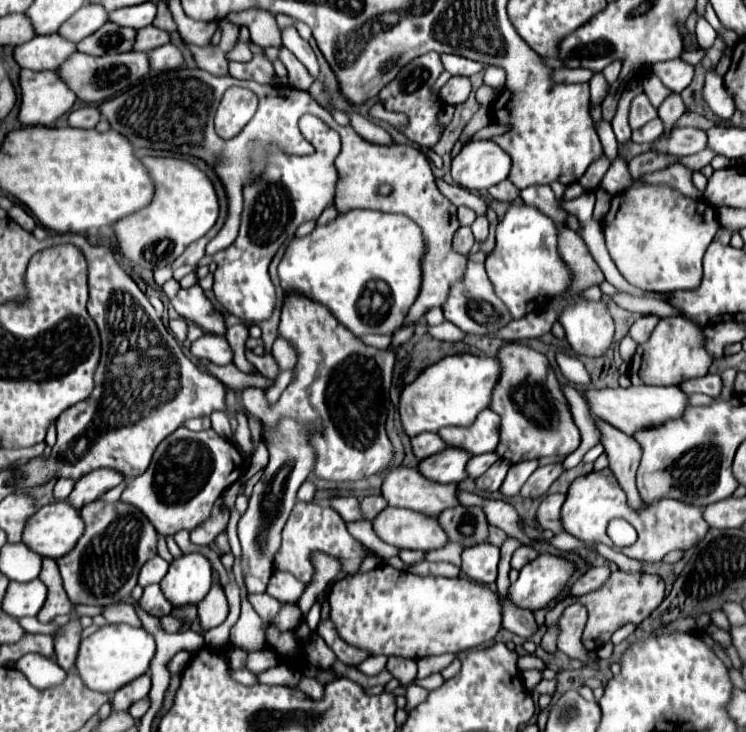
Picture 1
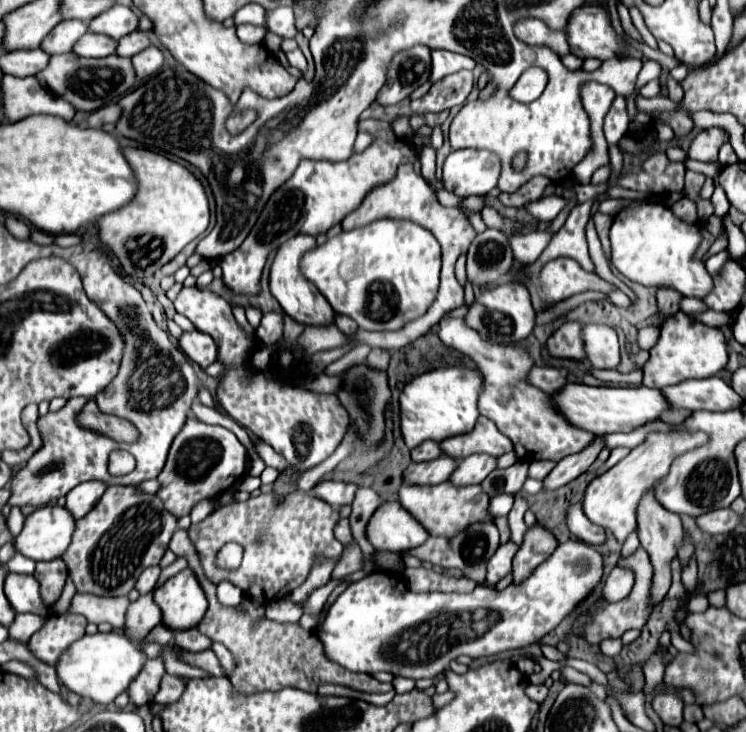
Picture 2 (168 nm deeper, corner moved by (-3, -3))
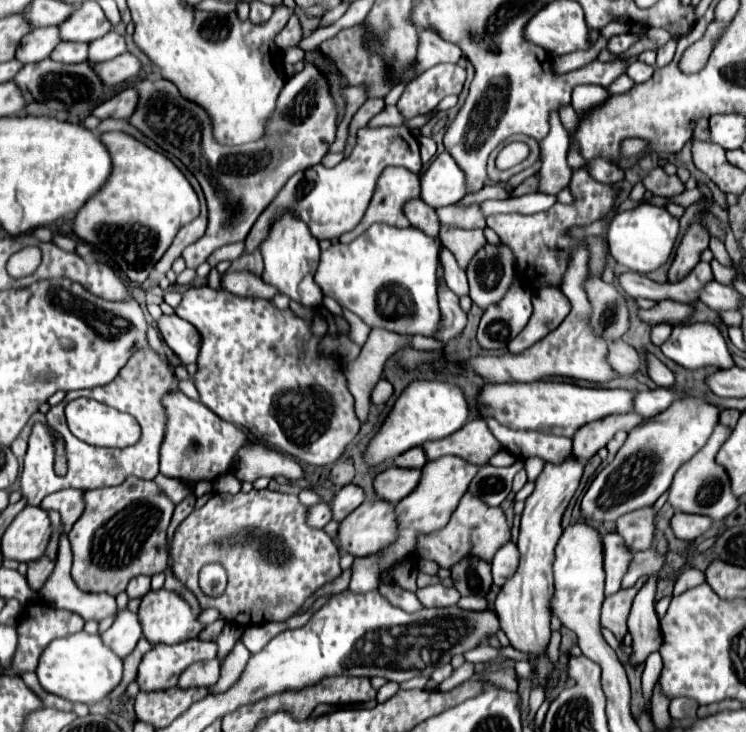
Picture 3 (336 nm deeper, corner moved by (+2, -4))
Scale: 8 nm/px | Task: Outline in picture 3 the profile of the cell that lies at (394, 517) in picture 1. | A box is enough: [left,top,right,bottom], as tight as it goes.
[340,500,398,556]

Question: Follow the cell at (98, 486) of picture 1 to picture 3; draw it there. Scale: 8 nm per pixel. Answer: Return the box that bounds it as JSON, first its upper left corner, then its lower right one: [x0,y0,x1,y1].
[40,488,84,534]

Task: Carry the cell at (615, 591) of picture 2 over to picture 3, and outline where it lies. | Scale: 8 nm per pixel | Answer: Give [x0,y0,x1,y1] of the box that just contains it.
[622,548,664,590]

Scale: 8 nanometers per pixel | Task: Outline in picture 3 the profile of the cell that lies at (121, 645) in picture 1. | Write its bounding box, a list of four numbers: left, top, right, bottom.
[36,632,122,706]

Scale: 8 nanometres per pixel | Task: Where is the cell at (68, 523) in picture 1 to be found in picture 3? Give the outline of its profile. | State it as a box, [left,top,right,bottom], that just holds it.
[2,506,54,562]

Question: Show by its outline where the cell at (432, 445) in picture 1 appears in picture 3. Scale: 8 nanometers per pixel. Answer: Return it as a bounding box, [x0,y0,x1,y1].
[394,446,426,468]

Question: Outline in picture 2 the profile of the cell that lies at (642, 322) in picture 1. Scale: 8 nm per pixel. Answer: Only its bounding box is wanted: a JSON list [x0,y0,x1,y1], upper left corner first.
[657,287,683,317]

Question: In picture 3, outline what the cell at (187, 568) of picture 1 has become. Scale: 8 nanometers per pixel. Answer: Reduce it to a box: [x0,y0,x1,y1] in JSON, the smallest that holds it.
[138,588,206,644]

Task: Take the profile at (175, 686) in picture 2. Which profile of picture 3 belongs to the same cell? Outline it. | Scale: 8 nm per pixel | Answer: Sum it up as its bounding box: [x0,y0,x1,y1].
[178,660,220,688]

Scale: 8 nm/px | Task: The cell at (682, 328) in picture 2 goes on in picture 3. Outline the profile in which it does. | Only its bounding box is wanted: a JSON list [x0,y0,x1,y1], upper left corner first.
[662,322,728,370]

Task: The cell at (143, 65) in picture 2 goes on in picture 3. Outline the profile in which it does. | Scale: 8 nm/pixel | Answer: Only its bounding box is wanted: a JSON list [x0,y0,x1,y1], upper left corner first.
[94,52,142,86]

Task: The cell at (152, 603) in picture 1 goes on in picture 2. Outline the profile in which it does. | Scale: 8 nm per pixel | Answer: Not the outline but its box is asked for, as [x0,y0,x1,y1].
[123,593,161,643]

